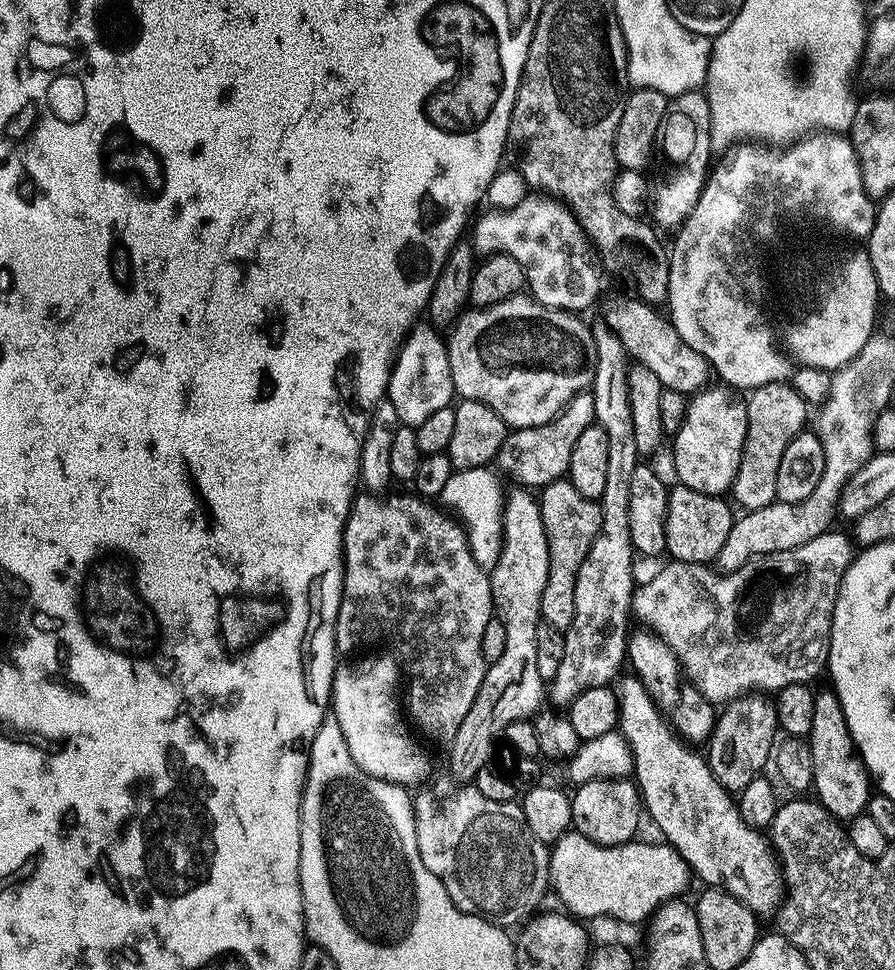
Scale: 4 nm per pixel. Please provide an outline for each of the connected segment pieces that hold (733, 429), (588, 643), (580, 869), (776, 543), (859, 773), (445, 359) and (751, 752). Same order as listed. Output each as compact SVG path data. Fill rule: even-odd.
M727 386L712 387L701 388L687 401L684 420L671 441L672 464L679 483L690 486L690 490L698 490L698 494L723 497L731 489L742 462L748 402L739 391Z
M603 322L593 323L592 330L592 343L596 350L596 377L592 379L591 392L594 394L594 414L596 419L594 421L598 426L602 426L602 430L606 430L606 439L610 445L609 460L606 461L606 490L602 490L600 499L600 513L602 514L602 526L598 530L598 534L594 538L594 542L590 546L590 554L586 554L586 558L582 562L582 566L578 570L578 582L574 582L574 622L570 622L568 631L564 633L564 641L566 642L566 654L562 654L562 663L558 666L558 674L547 685L546 692L550 697L551 703L557 709L567 709L568 705L572 703L574 698L578 698L578 694L582 694L586 690L594 690L595 688L607 688L617 679L621 673L620 663L623 665L626 660L626 653L628 650L628 638L630 635L630 627L628 628L628 616L630 620L630 613L632 612L632 598L634 589L637 587L638 579L632 573L632 556L634 557L634 549L632 547L632 539L630 538L630 478L634 478L634 470L638 461L641 459L642 453L638 450L638 442L634 442L634 420L630 418L630 400L628 390L628 370L630 367L629 357L626 355L624 347L620 339L614 335L608 328L607 324Z
M569 830L550 848L548 879L551 891L556 891L557 898L565 904L563 907L581 921L589 922L595 916L613 916L624 924L642 923L668 901L685 895L690 869L671 844L647 844L640 839L602 846L581 832Z
M813 423L811 432L822 442L822 450L826 453L826 470L822 479L810 498L802 498L802 502L777 502L764 506L762 510L744 512L737 515L732 522L730 535L718 550L714 564L721 573L736 572L755 556L774 554L778 550L794 550L794 546L802 546L810 542L810 538L818 538L829 531L832 518L837 515L840 496L846 482L874 454L871 428L822 428Z
M831 690L816 692L814 722L810 726L810 734L806 739L810 746L810 754L814 758L812 788L815 799L826 809L829 816L837 821L855 820L867 809L870 777L868 769L865 768L856 752L856 743L852 740L850 726L846 726L846 716L842 714L842 706L835 692Z
M428 322L413 324L392 365L386 399L394 406L394 410L398 410L401 425L415 426L426 422L430 414L453 403L452 396L454 397L456 387L450 374L448 346L445 337L439 336L435 331L439 332Z
M749 694L729 701L721 711L716 729L708 742L708 747L710 746L708 761L715 780L729 794L739 794L754 777L761 775L767 762L769 765L777 734L776 707L771 699L760 694ZM722 738L724 738L723 748Z

